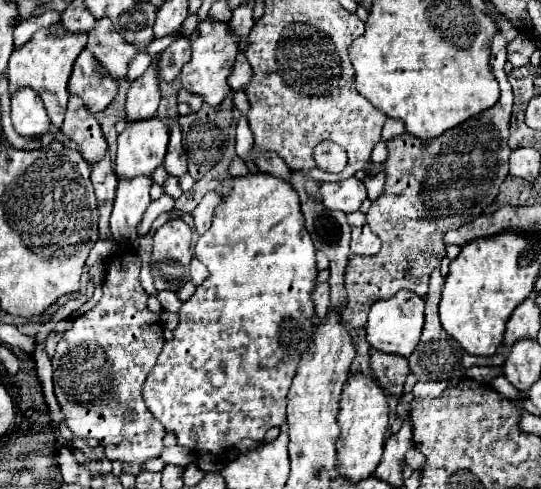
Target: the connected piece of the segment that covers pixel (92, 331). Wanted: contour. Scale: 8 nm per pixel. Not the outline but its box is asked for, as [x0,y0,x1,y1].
[52,245,166,463]

